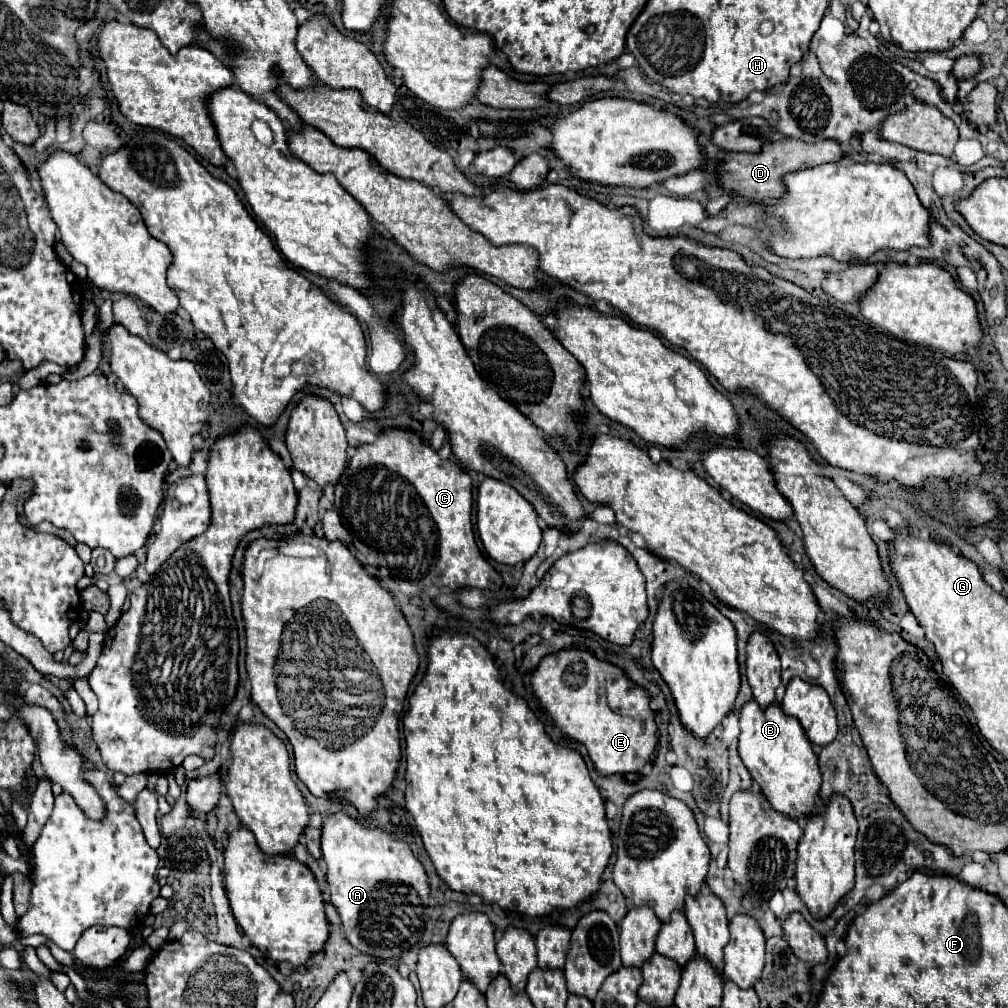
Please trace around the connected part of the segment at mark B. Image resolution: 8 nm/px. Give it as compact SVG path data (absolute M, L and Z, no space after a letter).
M751 699L739 711L739 725L739 755L769 803L777 811L795 819L809 815L815 807L815 795L821 787L821 773L813 745L803 735L805 731L797 723L797 719L785 715L785 711L781 711L781 705L777 703L761 709L761 705Z

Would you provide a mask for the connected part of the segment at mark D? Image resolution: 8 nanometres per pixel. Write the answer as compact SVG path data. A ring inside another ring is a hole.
M775 139L771 143L765 143L761 153L731 153L723 167L721 167L721 183L725 189L745 197L745 199L757 199L757 201L775 201L785 195L785 183L783 177L787 173L809 169L821 163L841 161L843 149L833 139L823 139L817 143L805 143L797 139Z

